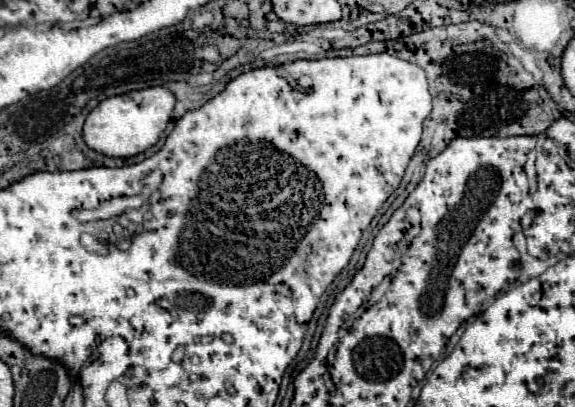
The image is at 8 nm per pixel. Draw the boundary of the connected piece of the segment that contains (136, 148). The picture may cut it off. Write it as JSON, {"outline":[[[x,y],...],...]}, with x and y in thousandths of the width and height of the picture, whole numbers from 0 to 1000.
{"outline":[[[290,214],[245,219],[179,243],[151,287],[144,312],[148,351],[190,386],[231,386],[270,356],[287,322],[304,263],[304,233]]]}

